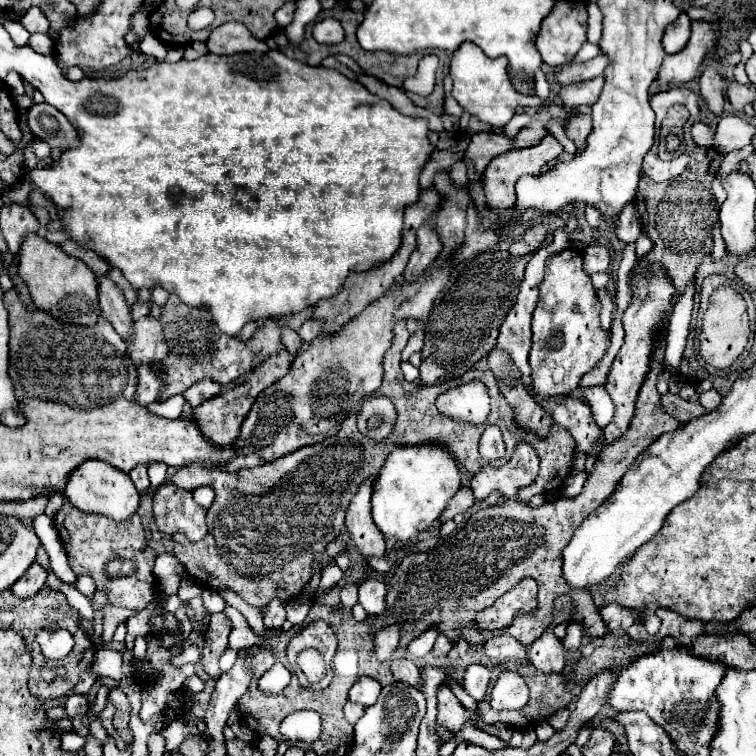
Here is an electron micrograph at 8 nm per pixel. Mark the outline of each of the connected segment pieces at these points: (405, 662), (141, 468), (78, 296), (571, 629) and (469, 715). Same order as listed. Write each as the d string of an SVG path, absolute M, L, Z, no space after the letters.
M396 658L392 662L392 674L400 682L406 682L406 684L412 684L412 686L420 686L420 670L408 658Z
M138 464L132 472L128 472L132 482L136 484L136 489L140 493L146 493L148 488L150 488L150 482L148 482L148 474L146 474L146 466L144 464Z
M32 234L24 236L24 244L20 244L18 274L26 282L36 308L50 312L54 318L64 322L96 324L96 318L100 316L96 278L82 260L68 256L60 246Z
M570 622L568 628L566 628L566 638L562 640L564 648L570 650L570 652L576 652L582 646L582 636L584 636L582 626L578 622Z
M440 685L438 688L438 722L440 724L444 724L454 734L458 734L458 732L462 732L464 724L472 724L474 728L480 728L473 716L473 711L460 703L449 686Z

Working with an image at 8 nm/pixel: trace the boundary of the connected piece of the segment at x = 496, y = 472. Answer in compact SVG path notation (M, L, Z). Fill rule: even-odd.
M520 442L508 464L494 468L486 466L472 478L472 492L476 500L500 492L504 498L516 498L518 490L530 486L538 476L538 454L530 444Z

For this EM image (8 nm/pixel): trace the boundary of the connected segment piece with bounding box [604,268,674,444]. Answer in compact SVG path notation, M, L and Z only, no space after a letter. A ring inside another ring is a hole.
M650 268L650 274L640 274L636 282L632 280L632 302L622 316L622 324L626 330L624 344L612 362L612 368L610 368L610 372L606 376L606 384L604 384L606 392L610 394L610 398L616 406L616 414L614 414L612 422L604 428L606 444L612 444L620 436L624 436L624 432L630 426L638 390L640 390L640 386L648 374L648 368L650 368L650 354L652 354L652 342L654 342L652 334L664 326L668 326L668 318L672 314L672 300L670 300L672 294L674 294L674 286L664 276L664 272L658 268Z

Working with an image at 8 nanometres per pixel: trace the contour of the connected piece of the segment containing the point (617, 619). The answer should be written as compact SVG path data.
M612 602L612 604L608 604L600 610L600 616L602 616L602 620L606 622L608 628L622 632L622 630L628 630L632 626L632 622L638 618L638 610L624 608L622 604Z

